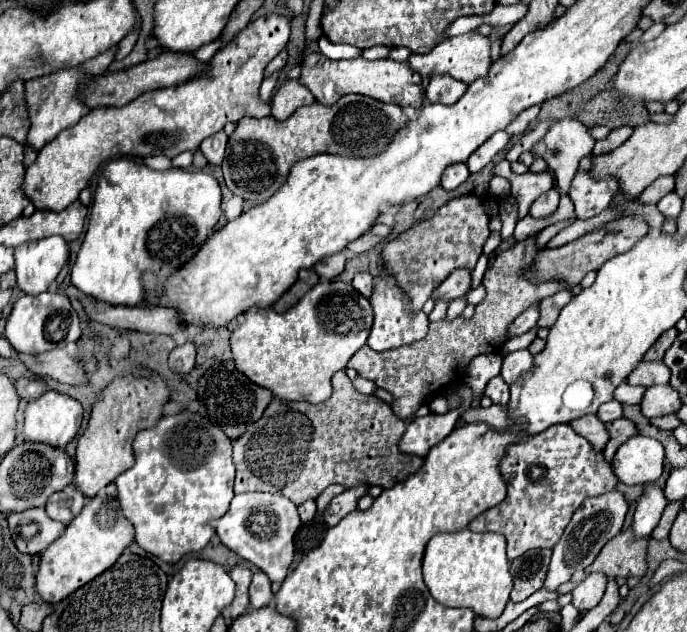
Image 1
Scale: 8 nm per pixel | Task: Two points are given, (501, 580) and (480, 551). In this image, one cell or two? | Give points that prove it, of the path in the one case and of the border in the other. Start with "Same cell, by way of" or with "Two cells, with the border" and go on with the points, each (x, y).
Same cell, by way of (486, 565)

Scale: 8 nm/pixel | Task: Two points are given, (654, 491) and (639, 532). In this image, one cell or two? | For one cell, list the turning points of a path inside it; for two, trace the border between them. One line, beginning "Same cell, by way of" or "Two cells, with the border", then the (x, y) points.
Same cell, by way of (643, 527)

